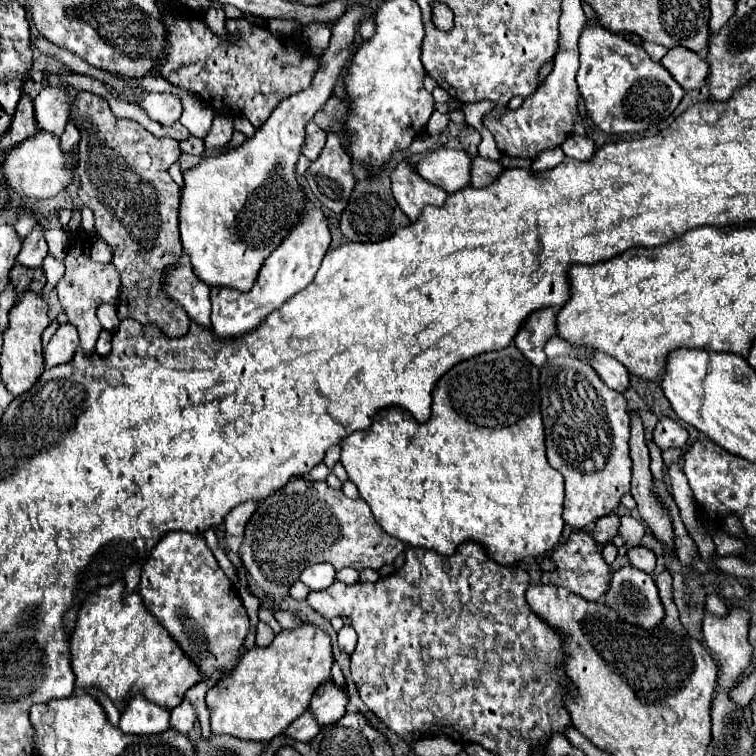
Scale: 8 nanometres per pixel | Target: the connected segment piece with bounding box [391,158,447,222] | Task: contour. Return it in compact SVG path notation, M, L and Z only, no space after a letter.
M407 158L401 160L395 170L391 170L391 190L393 196L399 204L399 208L407 214L411 222L417 220L421 210L431 204L431 206L441 206L447 198L447 192L427 180L423 180L415 164L409 162Z

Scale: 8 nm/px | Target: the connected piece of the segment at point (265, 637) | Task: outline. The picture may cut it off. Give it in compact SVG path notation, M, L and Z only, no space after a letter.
M259 622L259 626L257 626L257 646L265 648L265 646L269 646L273 642L273 638L275 638L273 630L265 622Z

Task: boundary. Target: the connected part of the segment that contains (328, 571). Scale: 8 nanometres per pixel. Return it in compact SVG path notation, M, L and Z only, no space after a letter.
M327 562L313 564L303 570L301 582L305 582L311 590L325 590L335 582L335 568Z

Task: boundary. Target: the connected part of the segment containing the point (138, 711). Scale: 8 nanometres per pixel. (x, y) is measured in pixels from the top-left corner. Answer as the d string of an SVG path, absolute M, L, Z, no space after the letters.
M135 694L121 712L119 728L125 734L159 734L169 728L169 716L167 708L147 700L143 694Z

